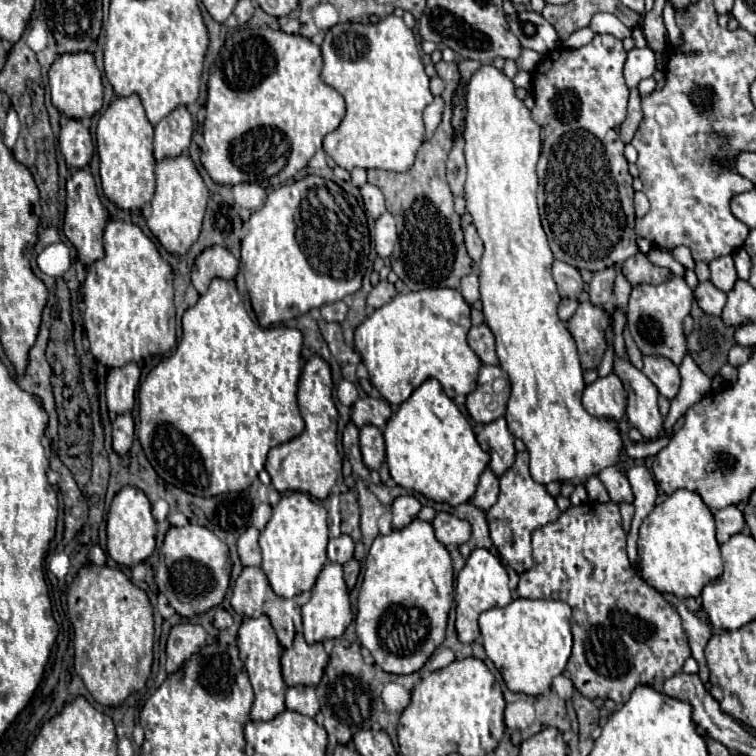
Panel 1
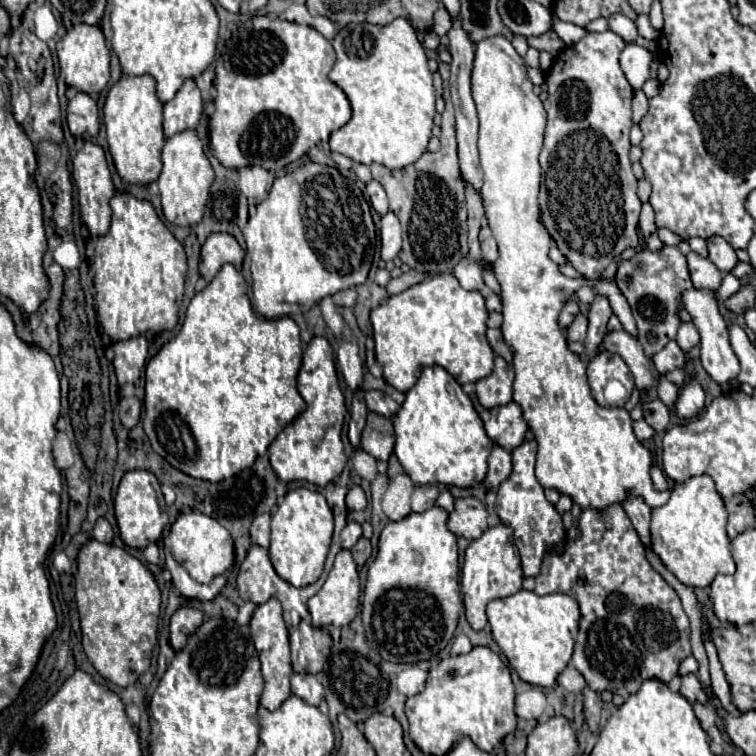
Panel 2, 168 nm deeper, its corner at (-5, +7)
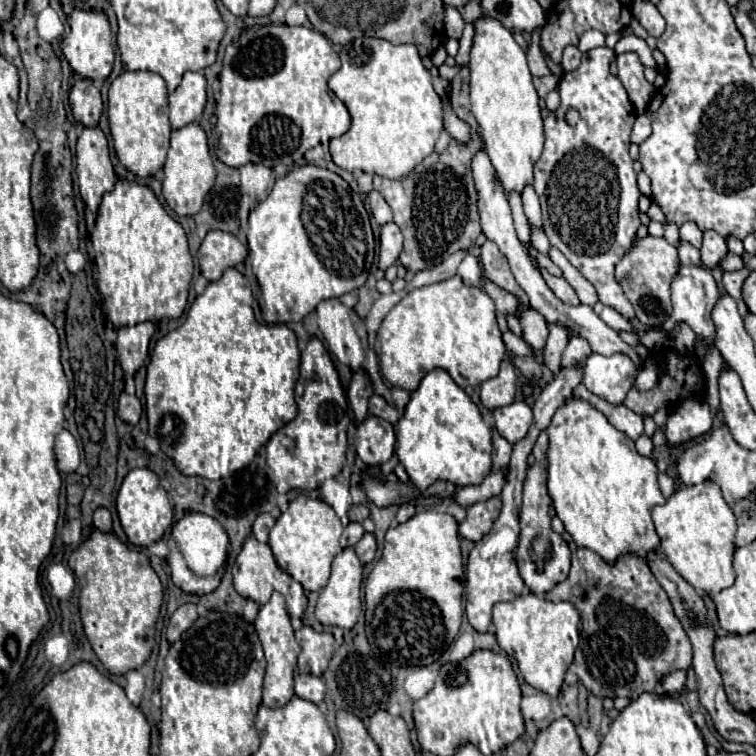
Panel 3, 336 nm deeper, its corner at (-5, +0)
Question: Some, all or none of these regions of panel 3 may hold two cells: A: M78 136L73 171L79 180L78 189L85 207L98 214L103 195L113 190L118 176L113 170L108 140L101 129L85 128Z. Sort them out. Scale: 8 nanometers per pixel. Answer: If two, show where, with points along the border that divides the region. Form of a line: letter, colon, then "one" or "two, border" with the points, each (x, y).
A: one

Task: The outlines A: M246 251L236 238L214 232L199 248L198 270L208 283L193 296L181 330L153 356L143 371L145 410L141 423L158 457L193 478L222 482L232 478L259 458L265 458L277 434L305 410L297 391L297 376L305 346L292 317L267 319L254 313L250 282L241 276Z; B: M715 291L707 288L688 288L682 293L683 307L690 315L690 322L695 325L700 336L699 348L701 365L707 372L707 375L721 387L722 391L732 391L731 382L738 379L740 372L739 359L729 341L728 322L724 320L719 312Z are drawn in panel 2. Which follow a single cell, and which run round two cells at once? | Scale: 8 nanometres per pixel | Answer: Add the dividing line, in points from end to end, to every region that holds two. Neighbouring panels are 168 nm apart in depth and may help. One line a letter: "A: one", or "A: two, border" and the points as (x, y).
A: two, border (242, 270), (231, 263), (226, 263), (208, 283)
B: one

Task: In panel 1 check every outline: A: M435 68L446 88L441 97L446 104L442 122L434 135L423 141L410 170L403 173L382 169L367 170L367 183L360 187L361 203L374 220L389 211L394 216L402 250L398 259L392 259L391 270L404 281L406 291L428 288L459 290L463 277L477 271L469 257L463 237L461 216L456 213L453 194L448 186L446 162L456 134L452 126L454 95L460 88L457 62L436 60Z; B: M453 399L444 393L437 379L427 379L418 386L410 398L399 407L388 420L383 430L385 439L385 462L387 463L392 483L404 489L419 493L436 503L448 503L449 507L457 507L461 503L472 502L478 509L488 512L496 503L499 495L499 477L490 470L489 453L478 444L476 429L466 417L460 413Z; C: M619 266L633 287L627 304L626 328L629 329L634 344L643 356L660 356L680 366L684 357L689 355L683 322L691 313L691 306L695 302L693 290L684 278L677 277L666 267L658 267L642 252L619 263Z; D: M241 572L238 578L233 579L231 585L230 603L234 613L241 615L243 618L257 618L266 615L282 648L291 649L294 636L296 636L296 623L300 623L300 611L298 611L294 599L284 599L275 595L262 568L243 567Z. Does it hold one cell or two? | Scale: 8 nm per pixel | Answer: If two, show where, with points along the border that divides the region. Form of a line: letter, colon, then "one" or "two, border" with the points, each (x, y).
A: two, border (367, 182), (374, 184), (381, 191), (384, 197), (384, 206), (387, 210)
B: two, border (488, 468), (479, 476), (471, 501)
C: two, border (673, 274), (667, 280), (657, 284), (637, 284), (633, 288)
D: one

